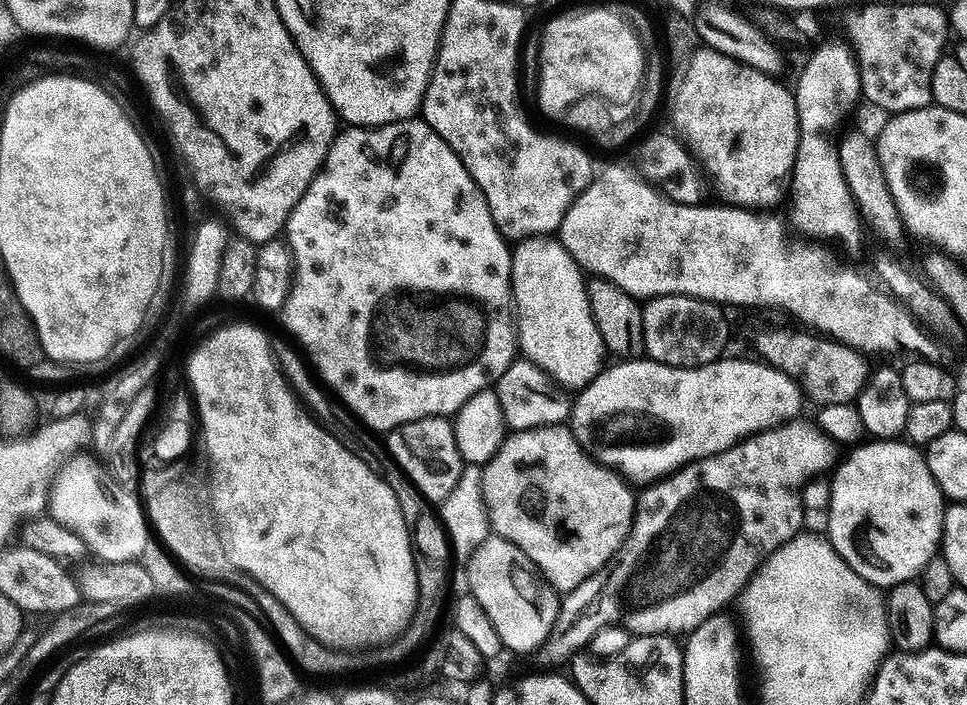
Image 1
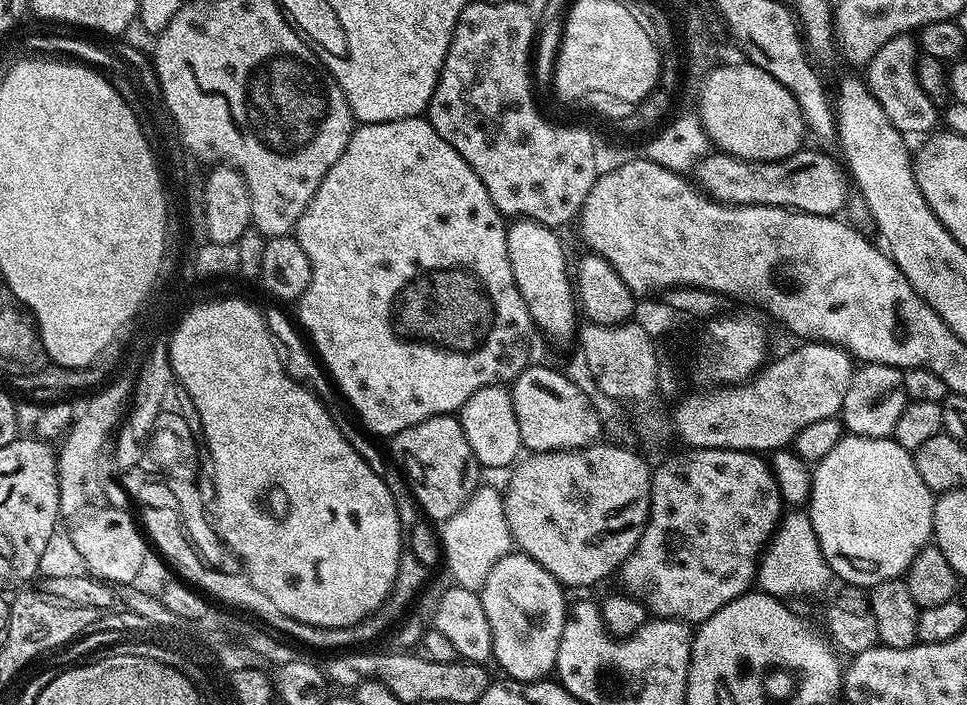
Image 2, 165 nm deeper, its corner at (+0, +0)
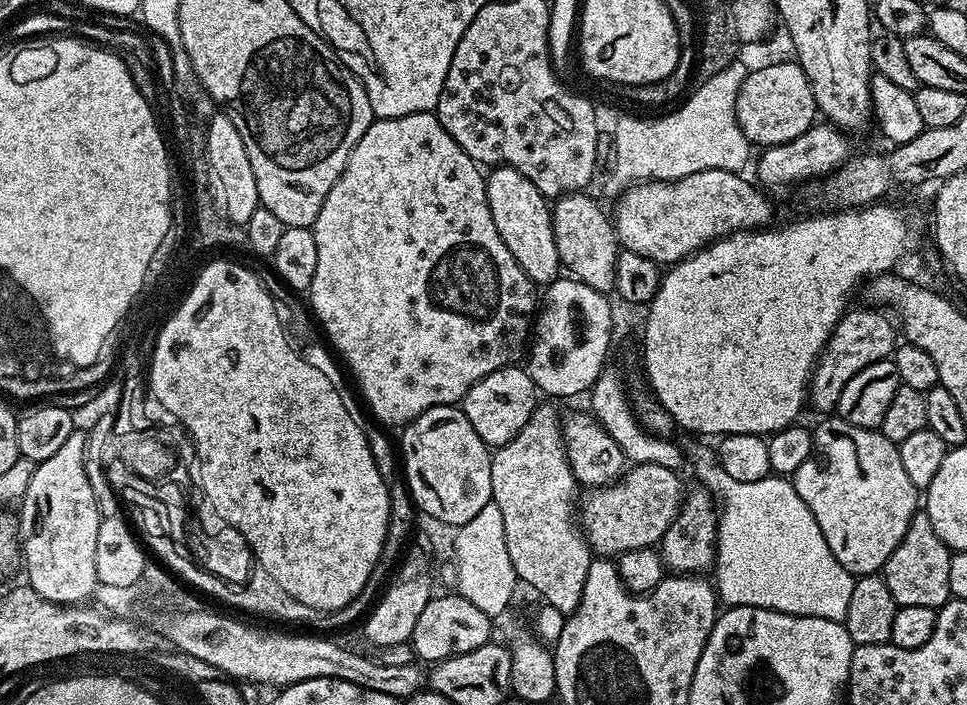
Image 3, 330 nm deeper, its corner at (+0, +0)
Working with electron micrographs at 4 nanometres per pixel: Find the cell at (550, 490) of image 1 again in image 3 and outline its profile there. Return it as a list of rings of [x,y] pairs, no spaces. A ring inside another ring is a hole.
[[[638,464],[612,484],[585,491],[578,504],[578,520],[591,551],[600,558],[615,558],[626,550],[659,545],[670,522],[680,513],[686,495],[676,476],[679,475],[666,466]]]

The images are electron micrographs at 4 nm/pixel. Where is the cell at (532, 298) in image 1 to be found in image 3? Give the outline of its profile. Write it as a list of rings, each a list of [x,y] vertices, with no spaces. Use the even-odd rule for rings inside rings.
[[[496,166],[487,173],[488,205],[494,218],[494,226],[498,226],[498,234],[502,234],[502,242],[506,242],[506,250],[514,254],[518,266],[532,283],[547,286],[561,275],[562,265],[558,246],[552,229],[552,209],[549,197],[543,196],[526,178],[526,174],[518,174],[518,170],[507,166]]]

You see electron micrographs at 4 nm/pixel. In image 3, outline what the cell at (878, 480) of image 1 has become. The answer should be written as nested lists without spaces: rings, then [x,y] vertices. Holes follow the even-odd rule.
[[[839,414],[821,420],[824,421],[815,425],[812,433],[810,458],[798,466],[790,479],[798,490],[798,498],[810,506],[810,514],[814,514],[818,530],[822,530],[822,538],[826,538],[826,546],[830,546],[830,554],[834,554],[834,558],[838,558],[838,562],[842,562],[853,577],[879,573],[890,554],[894,554],[898,542],[902,542],[912,517],[918,511],[918,489],[902,467],[899,447],[879,430],[854,426]]]

